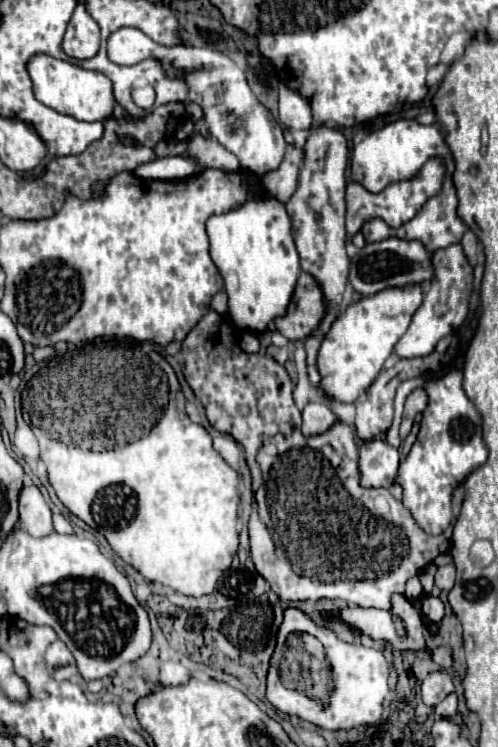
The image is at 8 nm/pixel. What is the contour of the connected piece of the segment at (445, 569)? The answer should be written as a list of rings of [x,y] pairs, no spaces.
[[[454,564],[440,566],[438,572],[436,572],[436,586],[438,586],[440,590],[450,590],[450,588],[454,586],[454,578],[456,578]]]

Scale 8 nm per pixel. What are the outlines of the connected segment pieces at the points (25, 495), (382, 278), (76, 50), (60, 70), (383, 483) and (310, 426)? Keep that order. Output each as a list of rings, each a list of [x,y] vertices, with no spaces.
[[[24,486],[20,494],[20,526],[36,538],[54,532],[52,510],[36,486]]]
[[[386,238],[382,242],[372,242],[366,244],[364,248],[356,250],[354,256],[350,258],[350,274],[348,274],[348,282],[352,284],[352,288],[362,294],[362,296],[372,296],[384,288],[392,288],[392,286],[410,286],[410,284],[418,284],[424,282],[428,278],[432,278],[434,268],[430,262],[430,254],[426,252],[426,248],[422,246],[422,242],[418,240],[400,240],[400,238]]]
[[[78,2],[68,30],[64,34],[64,52],[72,58],[92,58],[100,47],[100,28],[86,11],[86,4]]]
[[[34,54],[28,60],[28,74],[34,84],[34,96],[42,104],[46,104],[48,108],[54,108],[60,114],[86,120],[86,122],[96,122],[96,120],[102,122],[112,114],[112,108],[114,108],[112,82],[102,72],[84,70],[76,64],[52,58],[48,54]]]
[[[370,440],[362,444],[358,464],[362,474],[362,488],[388,488],[394,484],[400,456],[398,450],[384,440]]]
[[[308,402],[302,410],[302,434],[314,436],[330,428],[332,410],[326,402]]]

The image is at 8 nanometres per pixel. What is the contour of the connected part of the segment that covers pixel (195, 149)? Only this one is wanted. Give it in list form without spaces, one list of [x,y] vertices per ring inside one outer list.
[[[194,134],[188,142],[188,148],[184,154],[190,154],[192,158],[196,158],[196,162],[200,164],[200,168],[218,168],[224,172],[236,172],[238,166],[238,158],[224,150],[214,138],[202,138],[200,134]]]

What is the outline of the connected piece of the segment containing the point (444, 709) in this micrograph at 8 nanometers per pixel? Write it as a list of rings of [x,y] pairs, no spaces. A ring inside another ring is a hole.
[[[452,692],[452,694],[448,694],[436,708],[436,714],[438,716],[444,716],[444,718],[454,718],[456,716],[456,712],[458,712],[458,696]]]

